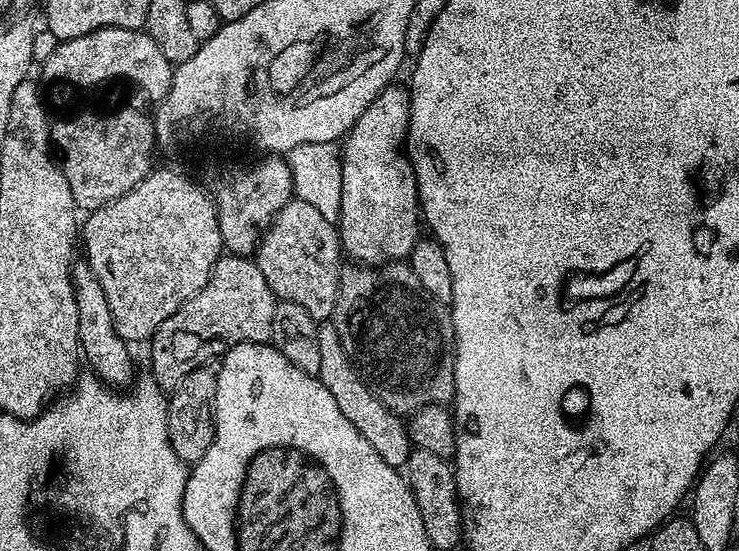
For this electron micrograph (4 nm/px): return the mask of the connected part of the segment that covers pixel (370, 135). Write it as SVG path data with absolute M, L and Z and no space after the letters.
M400 82L390 83L362 110L358 122L342 140L340 247L361 266L403 261L422 236L420 195L406 151L411 109L409 89Z

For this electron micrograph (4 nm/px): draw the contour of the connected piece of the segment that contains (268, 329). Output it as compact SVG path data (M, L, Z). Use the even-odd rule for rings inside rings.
M235 254L221 255L206 286L198 290L183 306L174 310L153 334L151 375L165 390L176 387L186 374L223 357L235 344L267 344L274 330L276 295L266 286L262 270L255 259Z

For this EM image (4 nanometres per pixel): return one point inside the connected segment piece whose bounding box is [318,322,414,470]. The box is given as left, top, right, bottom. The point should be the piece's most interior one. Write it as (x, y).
(388, 433)

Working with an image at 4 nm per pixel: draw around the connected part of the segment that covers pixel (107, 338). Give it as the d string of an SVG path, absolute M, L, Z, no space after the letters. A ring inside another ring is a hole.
M80 262L73 267L72 283L76 285L76 305L78 306L78 338L80 351L92 363L91 371L116 390L124 390L133 383L132 356L128 353L129 345L114 330L110 306L106 294L87 263ZM128 384L128 386L127 386Z

